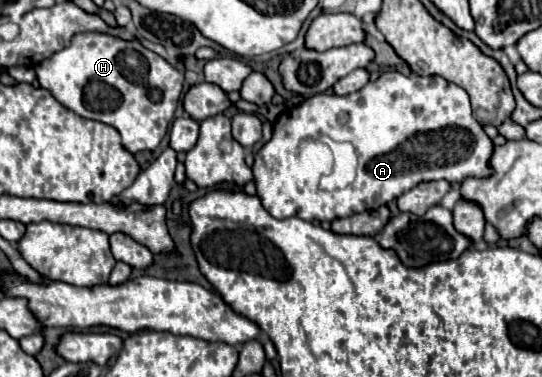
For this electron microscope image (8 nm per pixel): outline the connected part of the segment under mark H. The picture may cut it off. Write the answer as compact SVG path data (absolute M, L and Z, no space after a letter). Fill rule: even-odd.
M87 32L73 36L71 46L63 48L61 52L53 54L45 62L35 66L37 80L43 88L51 90L51 94L69 110L75 114L103 122L107 126L113 126L123 136L123 148L131 154L137 154L141 150L153 150L159 146L161 138L167 132L169 122L173 120L177 100L183 92L183 74L171 66L167 60L163 60L159 54L147 50L139 42L123 42L117 38L111 38L107 34Z

